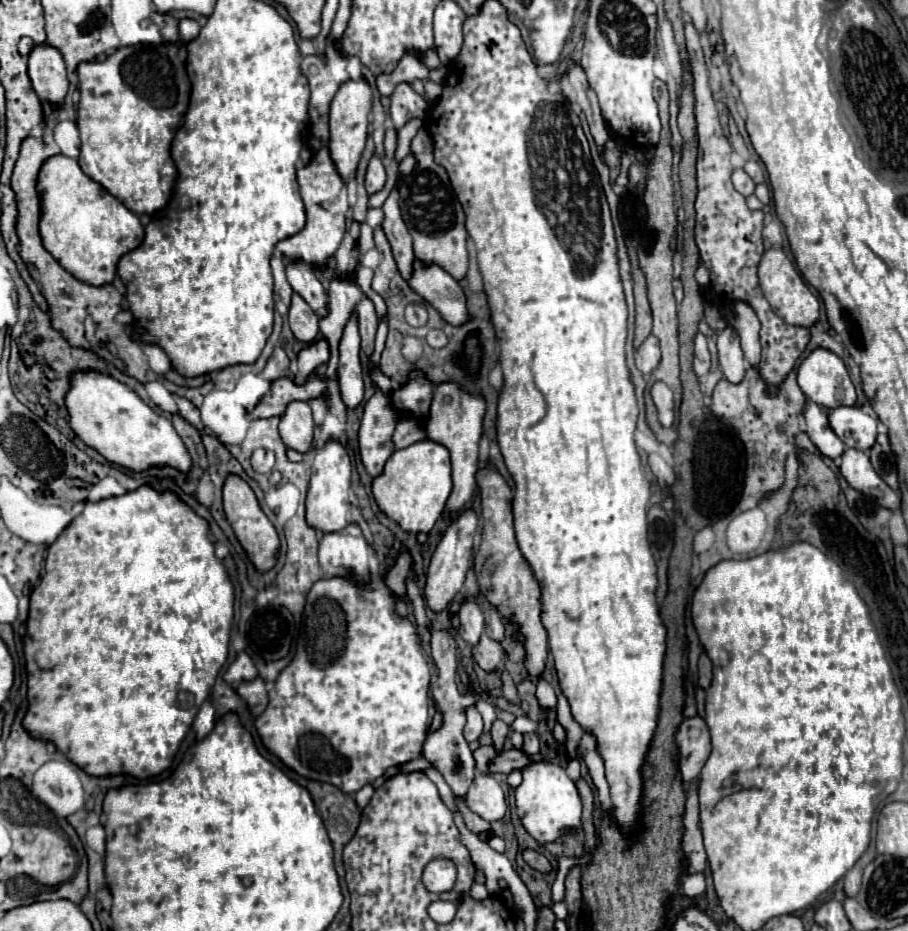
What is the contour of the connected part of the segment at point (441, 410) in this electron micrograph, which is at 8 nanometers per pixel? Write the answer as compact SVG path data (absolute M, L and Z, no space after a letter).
M440 384L434 390L432 406L426 418L428 438L446 446L452 458L452 492L446 502L444 512L462 512L466 502L472 498L476 488L476 472L478 472L478 442L482 436L482 420L484 420L486 404L482 396L472 396L462 392L456 384Z

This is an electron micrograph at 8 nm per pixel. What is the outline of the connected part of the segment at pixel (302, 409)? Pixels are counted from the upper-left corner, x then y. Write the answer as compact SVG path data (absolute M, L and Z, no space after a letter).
M296 400L294 404L288 404L286 412L280 416L278 428L280 428L280 438L288 448L306 454L310 450L312 432L314 432L314 422L308 402Z

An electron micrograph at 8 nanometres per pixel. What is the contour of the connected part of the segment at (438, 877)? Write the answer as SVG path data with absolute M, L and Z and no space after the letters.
M432 860L424 870L422 882L430 892L448 892L456 882L456 870L448 860Z

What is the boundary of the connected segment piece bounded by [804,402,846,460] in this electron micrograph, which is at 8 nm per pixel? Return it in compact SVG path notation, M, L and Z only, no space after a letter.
M810 402L804 410L804 418L806 418L806 432L810 436L810 440L814 442L814 446L828 458L838 458L846 446L844 442L832 432L832 428L828 426L828 410L822 410L818 404Z

